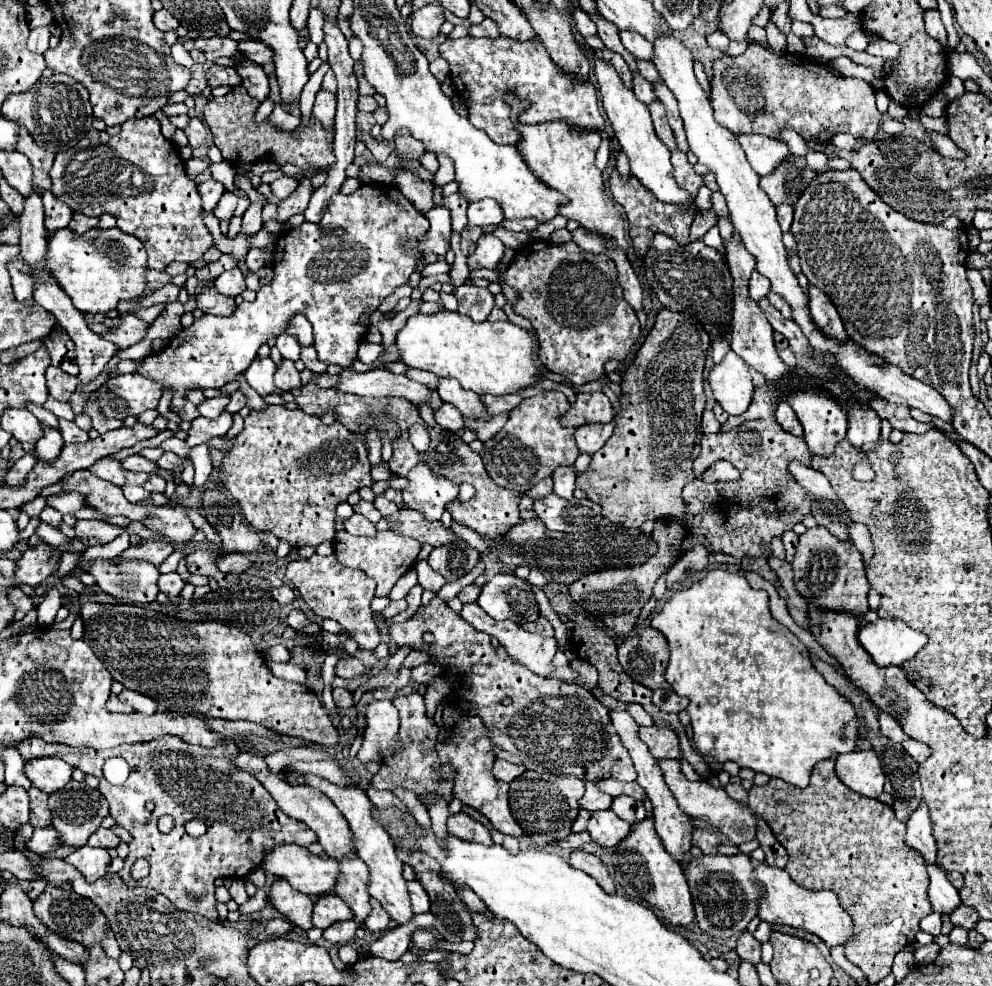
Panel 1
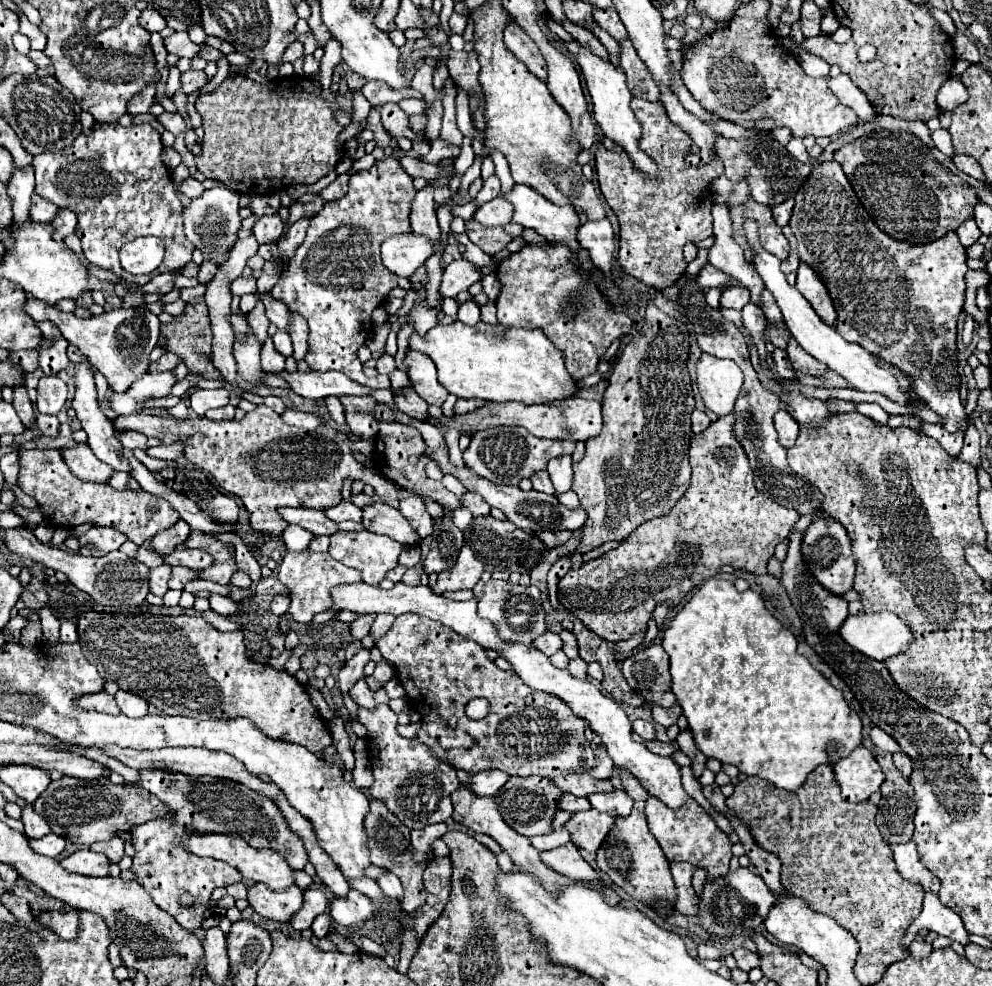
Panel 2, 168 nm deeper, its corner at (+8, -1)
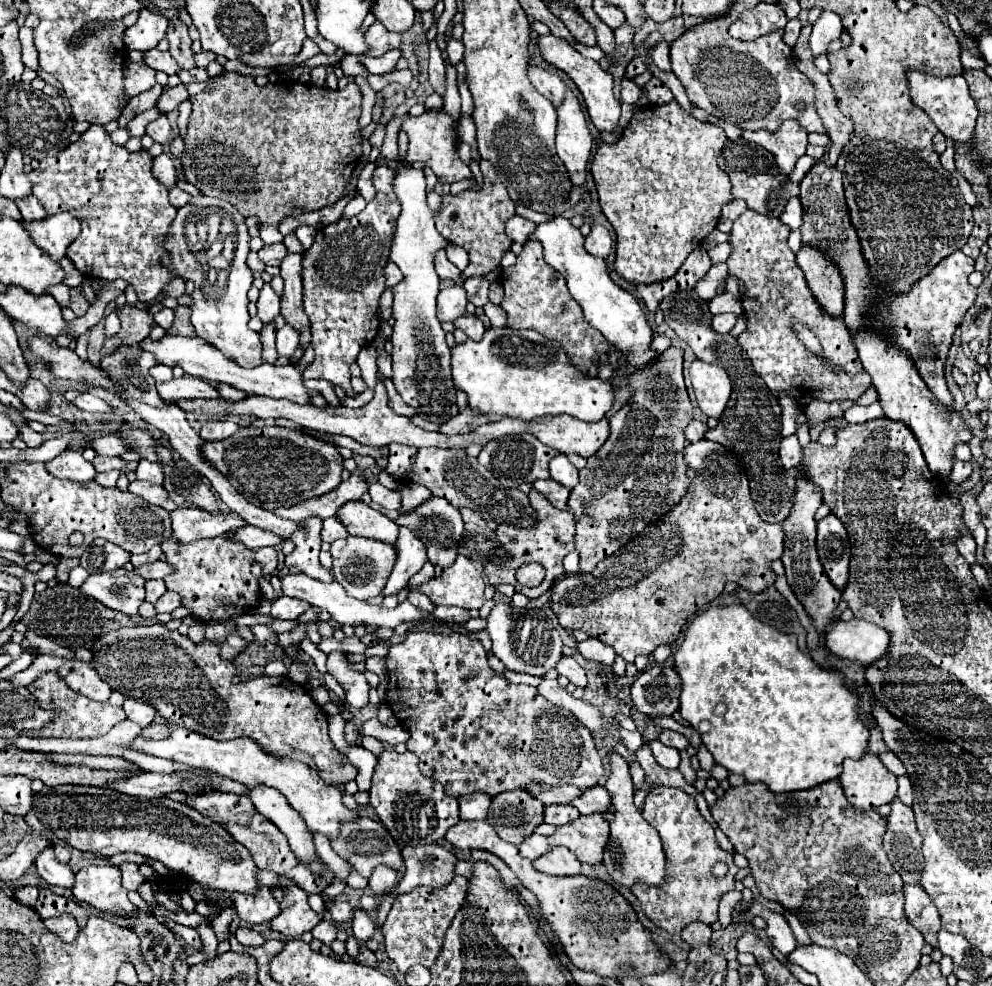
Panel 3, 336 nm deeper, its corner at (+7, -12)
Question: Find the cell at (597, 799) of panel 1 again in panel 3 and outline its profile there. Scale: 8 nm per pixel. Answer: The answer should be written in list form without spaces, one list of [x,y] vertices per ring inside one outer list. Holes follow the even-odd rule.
[[[550,804],[544,808],[544,822],[554,824],[554,826],[562,826],[566,822],[572,822],[578,816],[580,814],[572,804]]]

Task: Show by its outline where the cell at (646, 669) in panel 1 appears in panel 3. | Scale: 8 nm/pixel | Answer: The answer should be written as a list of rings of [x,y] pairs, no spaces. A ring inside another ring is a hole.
[[[650,666],[634,680],[630,698],[634,708],[648,716],[672,716],[680,706],[682,680],[670,666]]]

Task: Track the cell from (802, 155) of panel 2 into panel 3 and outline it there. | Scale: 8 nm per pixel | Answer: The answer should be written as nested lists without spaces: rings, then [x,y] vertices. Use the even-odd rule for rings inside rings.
[[[796,120],[782,122],[776,132],[742,130],[742,138],[756,142],[764,150],[768,150],[774,156],[780,174],[790,174],[794,170],[796,160],[806,154],[806,144],[808,144],[806,130]]]

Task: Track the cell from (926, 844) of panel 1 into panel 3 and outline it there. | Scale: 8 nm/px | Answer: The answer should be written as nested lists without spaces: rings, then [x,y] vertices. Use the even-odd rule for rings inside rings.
[[[920,884],[904,886],[904,896],[906,896],[904,914],[906,914],[908,922],[922,932],[924,940],[932,948],[938,948],[936,934],[940,932],[942,924],[940,924],[938,910],[934,910],[934,904],[930,902],[930,896],[924,894],[924,890],[922,890]]]

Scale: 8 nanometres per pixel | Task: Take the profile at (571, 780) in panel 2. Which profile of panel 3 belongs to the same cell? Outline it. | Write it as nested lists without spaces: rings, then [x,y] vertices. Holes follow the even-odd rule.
[[[530,784],[526,786],[526,792],[540,800],[542,804],[570,804],[580,790],[576,786],[546,786],[546,784]]]

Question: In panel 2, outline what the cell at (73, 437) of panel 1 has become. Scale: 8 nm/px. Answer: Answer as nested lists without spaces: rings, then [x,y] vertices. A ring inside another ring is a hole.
[[[37,413],[37,425],[41,427],[43,435],[51,435],[51,437],[57,437],[59,435],[59,419],[53,417],[53,415]]]

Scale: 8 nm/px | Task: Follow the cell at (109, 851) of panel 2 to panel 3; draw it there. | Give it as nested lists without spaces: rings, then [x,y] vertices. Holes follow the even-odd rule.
[[[124,862],[124,864],[120,864],[118,868],[120,868],[120,872],[122,872],[122,884],[126,886],[126,890],[138,892],[138,888],[146,882],[146,878],[140,874],[140,870],[138,870],[136,864]]]

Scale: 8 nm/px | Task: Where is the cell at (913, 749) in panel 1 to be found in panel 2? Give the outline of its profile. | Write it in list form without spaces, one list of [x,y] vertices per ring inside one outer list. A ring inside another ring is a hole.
[[[903,751],[893,753],[893,761],[895,761],[895,767],[897,767],[905,777],[911,775],[911,771],[913,771],[913,761],[911,761],[911,757],[909,757],[907,753],[903,753]]]

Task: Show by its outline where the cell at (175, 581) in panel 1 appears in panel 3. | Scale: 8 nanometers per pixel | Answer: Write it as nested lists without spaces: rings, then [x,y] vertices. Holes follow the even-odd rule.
[[[146,580],[146,600],[148,602],[154,604],[164,592],[166,592],[164,580]]]

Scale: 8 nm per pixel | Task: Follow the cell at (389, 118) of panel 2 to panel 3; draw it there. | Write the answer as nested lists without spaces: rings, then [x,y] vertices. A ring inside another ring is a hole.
[[[444,108],[440,110],[426,110],[422,116],[408,116],[402,124],[402,128],[408,134],[410,140],[410,148],[408,148],[408,156],[406,162],[424,162],[428,168],[434,170],[434,174],[438,176],[438,180],[442,180],[444,184],[454,184],[460,180],[468,180],[472,178],[472,172],[468,168],[468,164],[464,164],[458,158],[456,152],[456,144],[458,144],[458,134],[456,134],[456,122],[450,114],[444,112]]]

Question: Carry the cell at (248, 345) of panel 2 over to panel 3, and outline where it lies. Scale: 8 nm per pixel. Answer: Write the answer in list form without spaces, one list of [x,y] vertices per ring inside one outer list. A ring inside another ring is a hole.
[[[194,196],[186,206],[178,208],[162,246],[166,256],[160,258],[160,264],[176,278],[194,282],[196,290],[190,294],[190,322],[196,336],[216,346],[236,364],[262,364],[260,336],[248,328],[250,314],[246,310],[246,292],[250,290],[254,278],[246,264],[250,234],[244,224],[244,216],[220,198]]]

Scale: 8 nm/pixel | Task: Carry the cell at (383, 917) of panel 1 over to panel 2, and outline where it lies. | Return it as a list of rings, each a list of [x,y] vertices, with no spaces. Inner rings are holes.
[[[351,889],[349,899],[333,899],[329,911],[331,911],[331,917],[335,923],[339,923],[343,927],[355,927],[355,925],[361,925],[361,923],[373,919],[377,907],[373,905],[373,901],[369,897]]]

